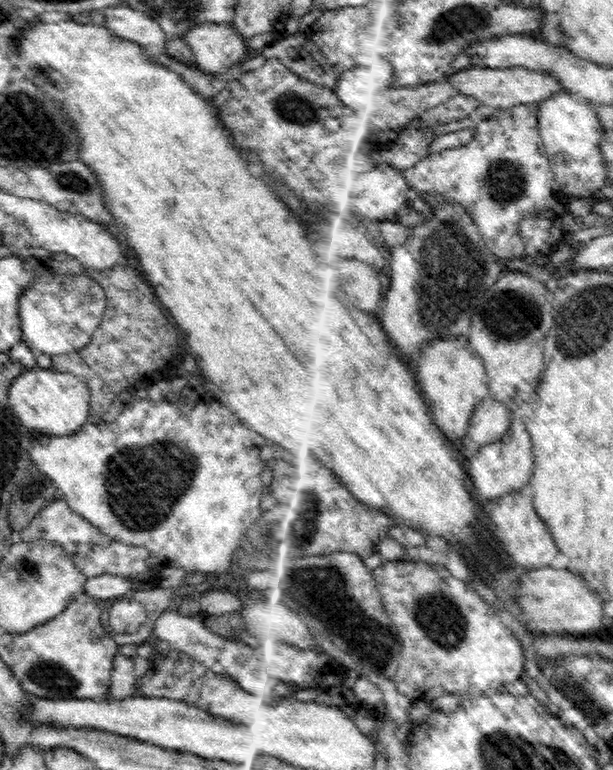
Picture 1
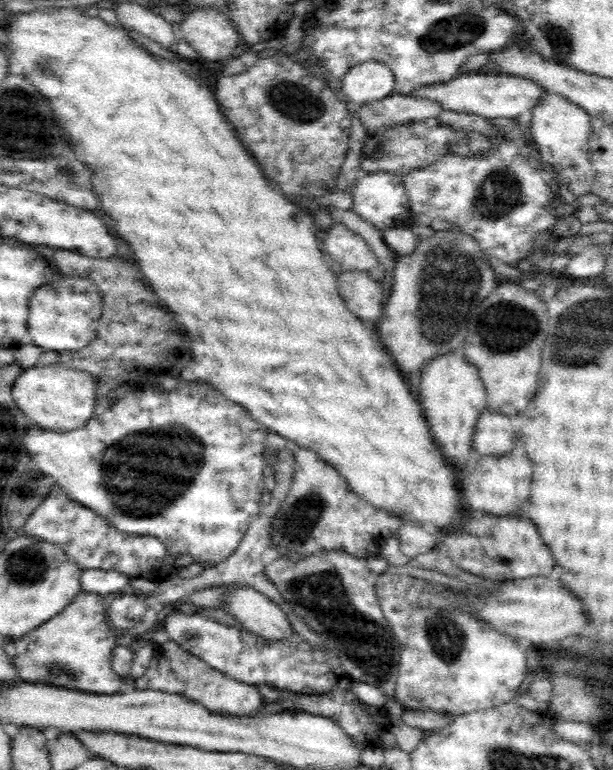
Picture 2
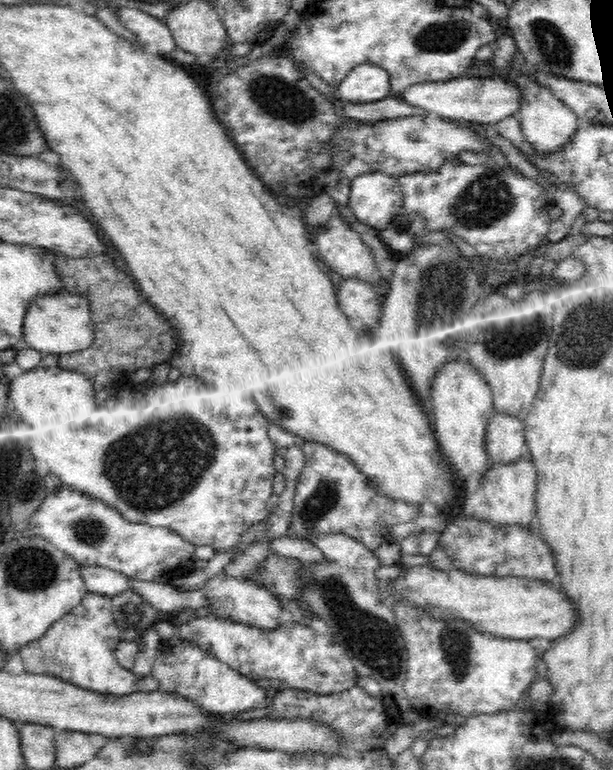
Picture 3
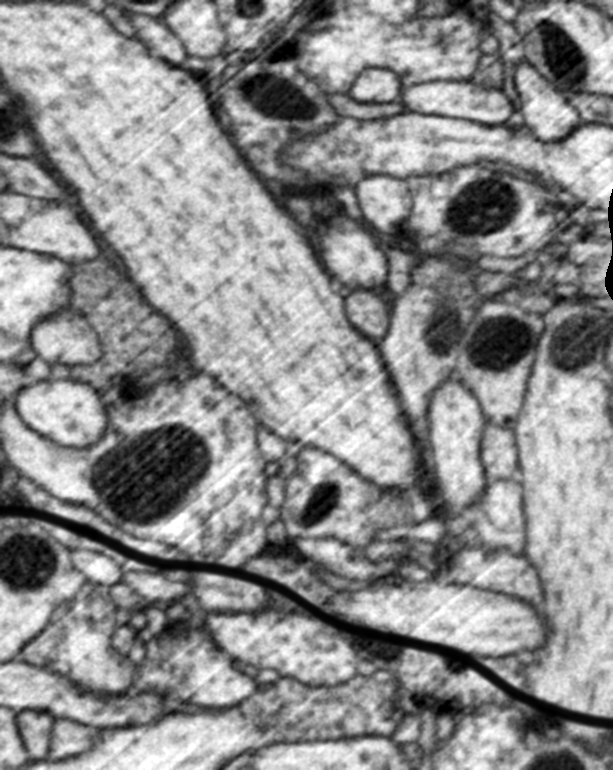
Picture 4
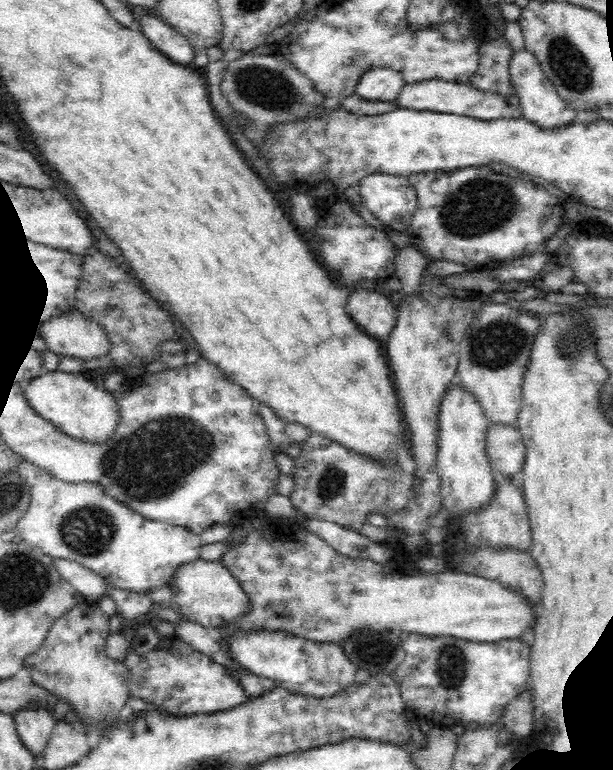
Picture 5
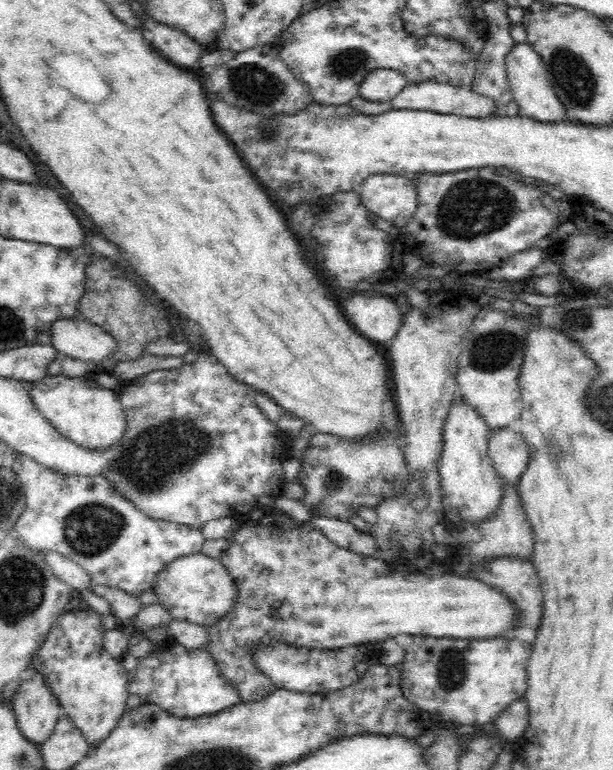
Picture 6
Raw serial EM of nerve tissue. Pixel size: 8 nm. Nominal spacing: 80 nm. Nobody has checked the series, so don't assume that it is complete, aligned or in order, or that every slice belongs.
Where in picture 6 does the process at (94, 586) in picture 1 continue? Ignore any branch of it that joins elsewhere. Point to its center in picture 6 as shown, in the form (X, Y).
(63, 568)

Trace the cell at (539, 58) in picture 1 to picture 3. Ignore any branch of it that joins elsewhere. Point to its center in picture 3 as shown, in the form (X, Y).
(592, 105)

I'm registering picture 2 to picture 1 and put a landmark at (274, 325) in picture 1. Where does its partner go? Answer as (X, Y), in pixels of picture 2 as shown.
(275, 319)

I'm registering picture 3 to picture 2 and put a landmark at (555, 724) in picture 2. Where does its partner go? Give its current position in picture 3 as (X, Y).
(562, 723)

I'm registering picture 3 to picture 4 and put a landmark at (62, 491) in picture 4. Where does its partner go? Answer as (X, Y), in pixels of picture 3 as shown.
(74, 476)

